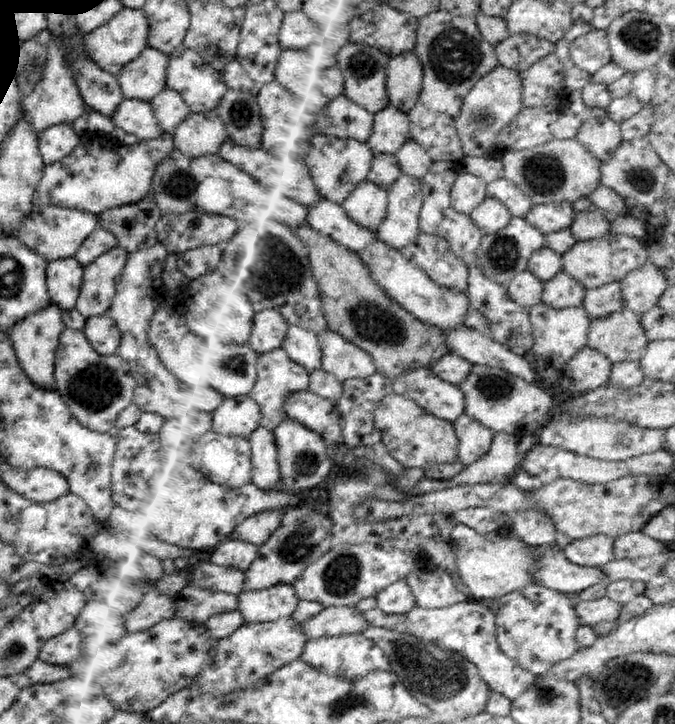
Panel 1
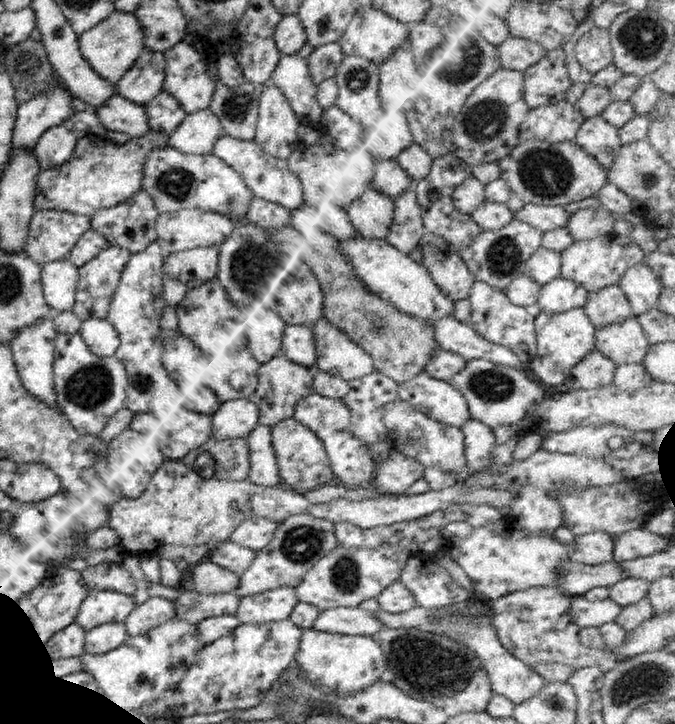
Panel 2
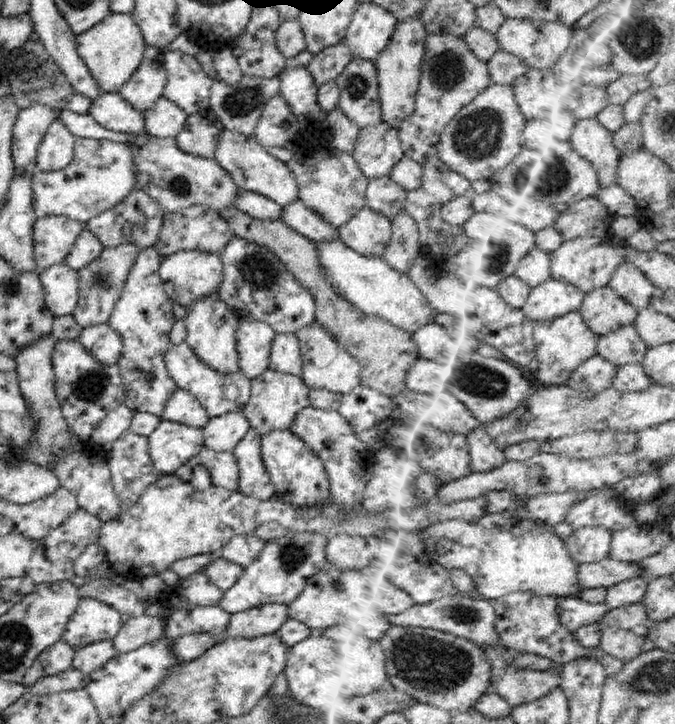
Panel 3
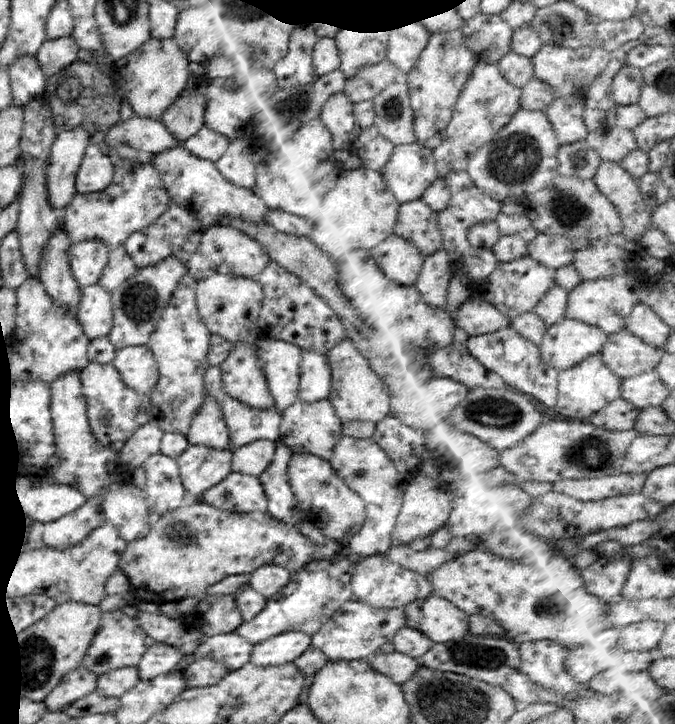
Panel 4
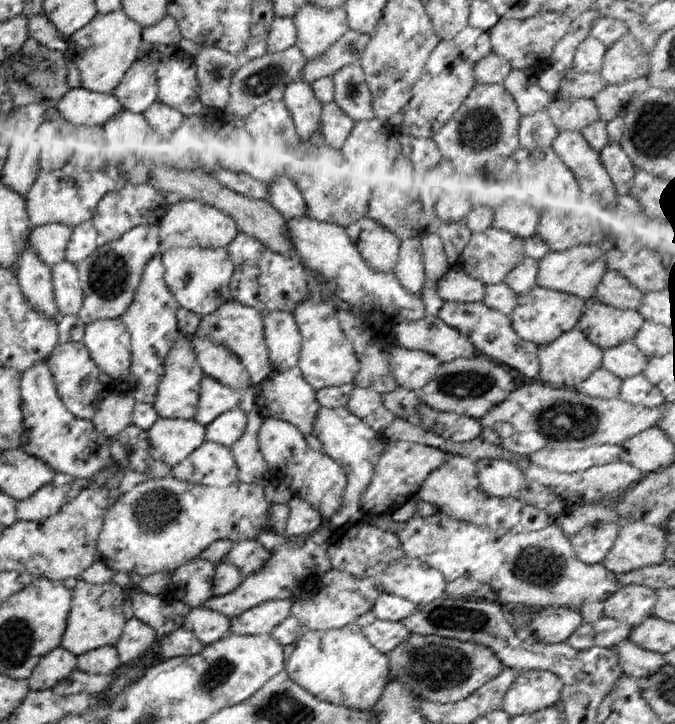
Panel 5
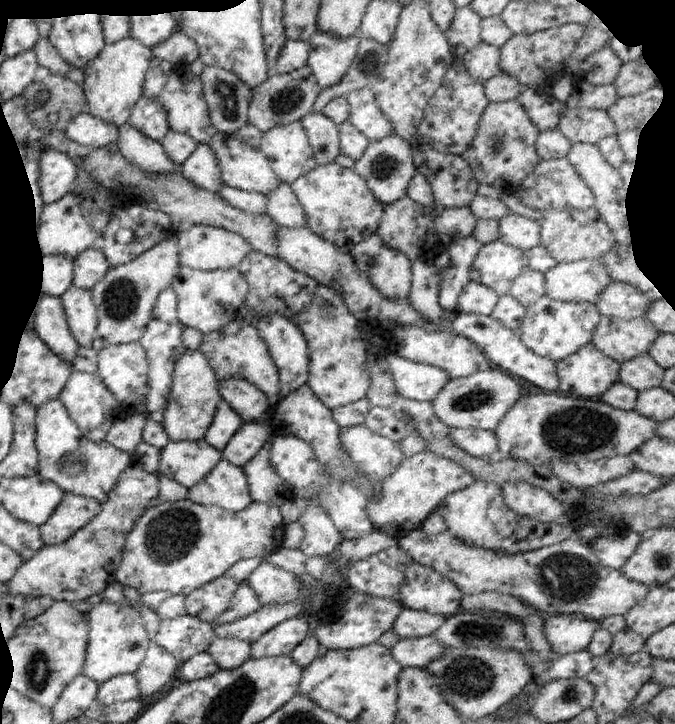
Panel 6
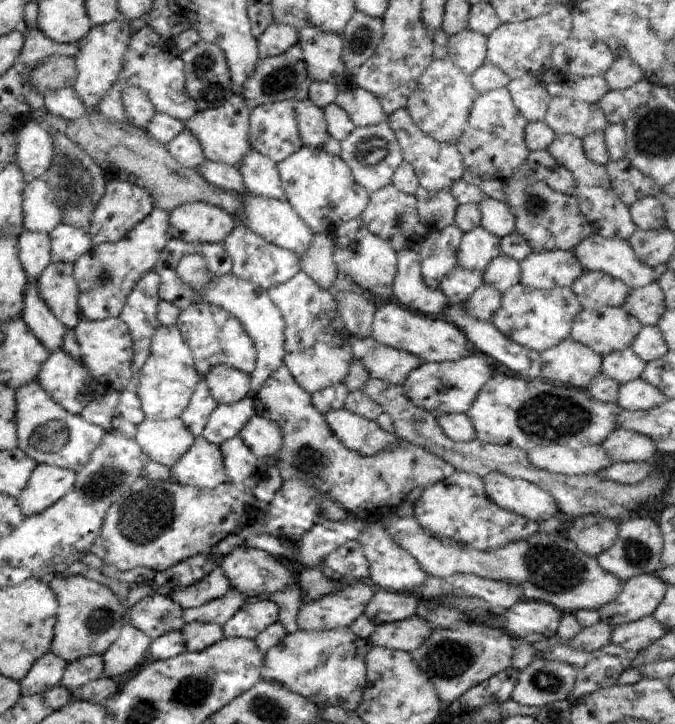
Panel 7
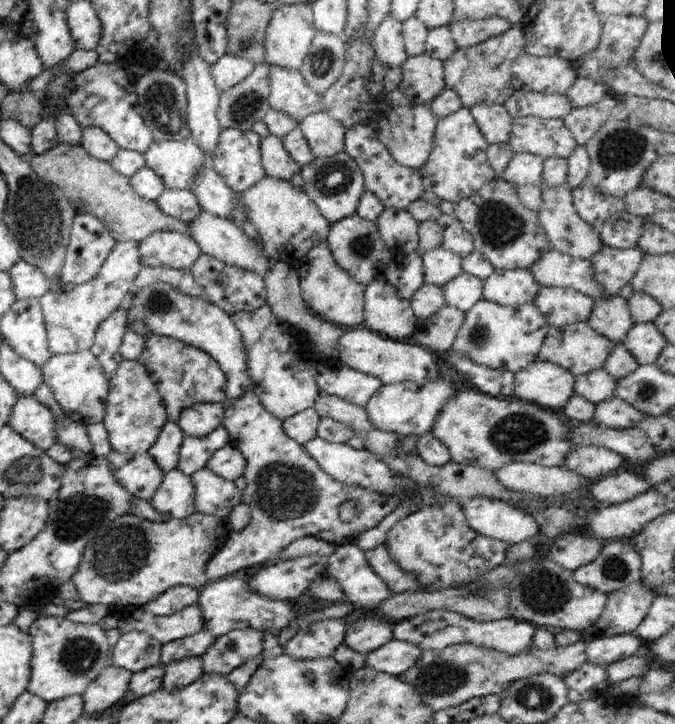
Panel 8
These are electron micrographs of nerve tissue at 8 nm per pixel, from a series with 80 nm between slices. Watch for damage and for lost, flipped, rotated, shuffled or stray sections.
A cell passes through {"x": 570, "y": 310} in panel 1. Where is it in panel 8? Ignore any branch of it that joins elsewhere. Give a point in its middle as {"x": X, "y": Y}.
{"x": 546, "y": 384}

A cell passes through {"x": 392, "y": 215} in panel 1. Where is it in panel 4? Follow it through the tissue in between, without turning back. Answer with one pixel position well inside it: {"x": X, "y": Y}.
{"x": 432, "y": 284}

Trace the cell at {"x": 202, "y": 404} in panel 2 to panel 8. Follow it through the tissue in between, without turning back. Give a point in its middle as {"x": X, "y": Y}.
{"x": 133, "y": 414}

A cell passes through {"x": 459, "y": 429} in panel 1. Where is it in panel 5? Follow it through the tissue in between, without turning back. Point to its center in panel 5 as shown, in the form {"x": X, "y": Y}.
{"x": 499, "y": 479}

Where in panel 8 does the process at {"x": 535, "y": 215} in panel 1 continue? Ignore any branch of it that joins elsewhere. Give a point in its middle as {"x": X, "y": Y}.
{"x": 456, "y": 239}

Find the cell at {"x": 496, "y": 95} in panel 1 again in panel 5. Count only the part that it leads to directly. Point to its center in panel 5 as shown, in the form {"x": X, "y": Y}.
{"x": 485, "y": 130}

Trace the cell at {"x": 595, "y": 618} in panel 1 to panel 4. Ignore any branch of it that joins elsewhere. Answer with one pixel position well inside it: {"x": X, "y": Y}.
{"x": 581, "y": 663}

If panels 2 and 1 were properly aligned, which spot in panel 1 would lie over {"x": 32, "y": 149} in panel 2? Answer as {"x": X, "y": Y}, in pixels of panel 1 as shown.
{"x": 34, "y": 149}

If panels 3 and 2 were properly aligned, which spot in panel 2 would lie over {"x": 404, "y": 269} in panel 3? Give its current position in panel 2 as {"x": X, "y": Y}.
{"x": 411, "y": 258}

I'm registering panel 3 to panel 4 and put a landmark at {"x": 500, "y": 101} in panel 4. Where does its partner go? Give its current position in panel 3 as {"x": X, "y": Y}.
{"x": 463, "y": 78}

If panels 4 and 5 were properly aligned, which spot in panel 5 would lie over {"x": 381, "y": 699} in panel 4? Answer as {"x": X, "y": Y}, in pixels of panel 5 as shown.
{"x": 364, "y": 665}

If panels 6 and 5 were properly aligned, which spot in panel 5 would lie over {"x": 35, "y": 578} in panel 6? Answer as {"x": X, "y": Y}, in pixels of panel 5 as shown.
{"x": 15, "y": 552}

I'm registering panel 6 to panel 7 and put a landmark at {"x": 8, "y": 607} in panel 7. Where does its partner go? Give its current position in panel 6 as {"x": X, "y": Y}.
{"x": 35, "y": 634}

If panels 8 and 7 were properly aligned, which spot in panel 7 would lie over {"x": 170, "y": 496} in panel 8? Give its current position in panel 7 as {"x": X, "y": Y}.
{"x": 195, "y": 464}

